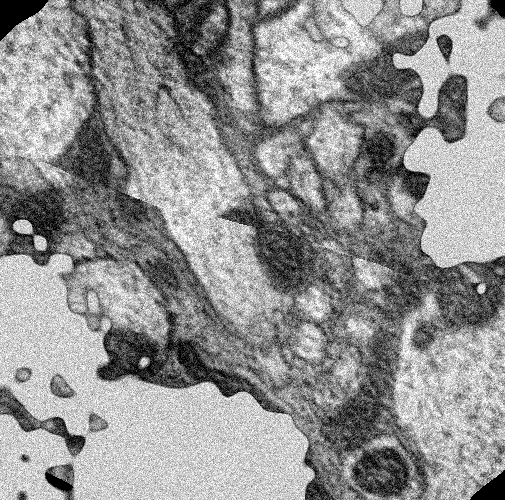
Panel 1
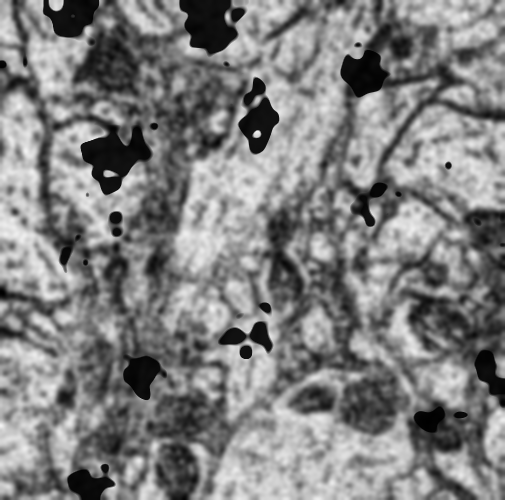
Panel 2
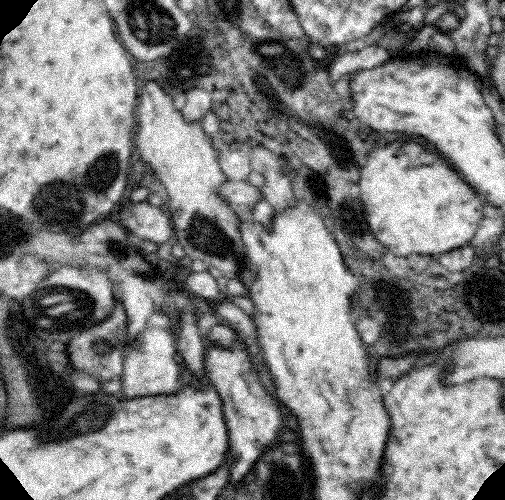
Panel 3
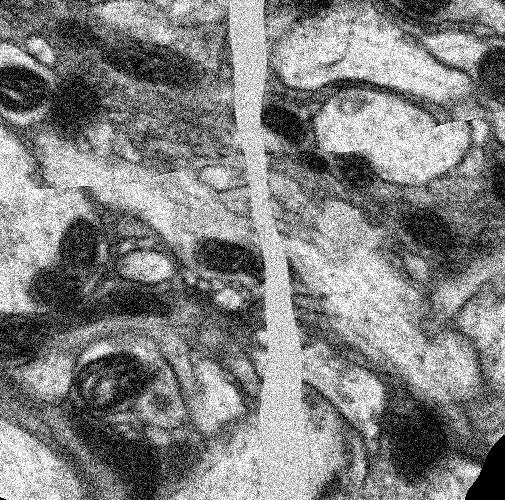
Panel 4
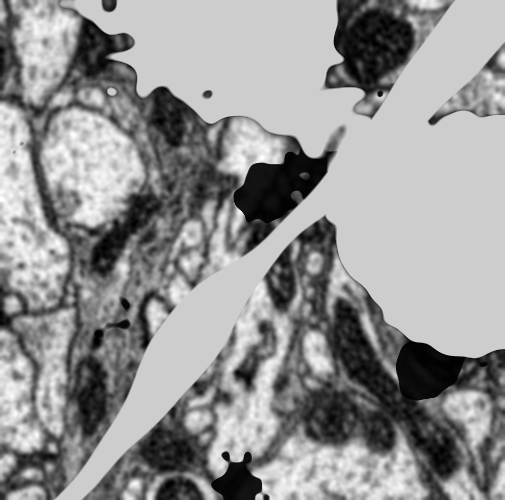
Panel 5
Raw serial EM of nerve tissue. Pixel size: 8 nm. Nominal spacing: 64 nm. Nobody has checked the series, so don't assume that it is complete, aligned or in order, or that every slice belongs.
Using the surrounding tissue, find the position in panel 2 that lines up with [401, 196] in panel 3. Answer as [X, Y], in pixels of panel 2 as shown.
[101, 199]

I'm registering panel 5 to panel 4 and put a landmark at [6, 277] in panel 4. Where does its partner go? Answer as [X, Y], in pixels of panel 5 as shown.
[387, 482]

